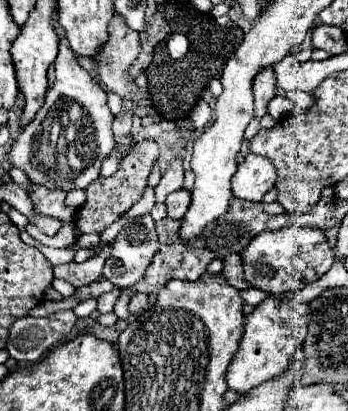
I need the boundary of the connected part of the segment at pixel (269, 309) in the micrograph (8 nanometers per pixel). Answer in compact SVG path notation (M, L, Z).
M268 295L254 313L246 315L244 337L240 341L240 349L228 367L228 387L240 395L246 395L256 385L280 377L286 371L294 351L302 345L308 327L308 305L292 301L278 301Z

